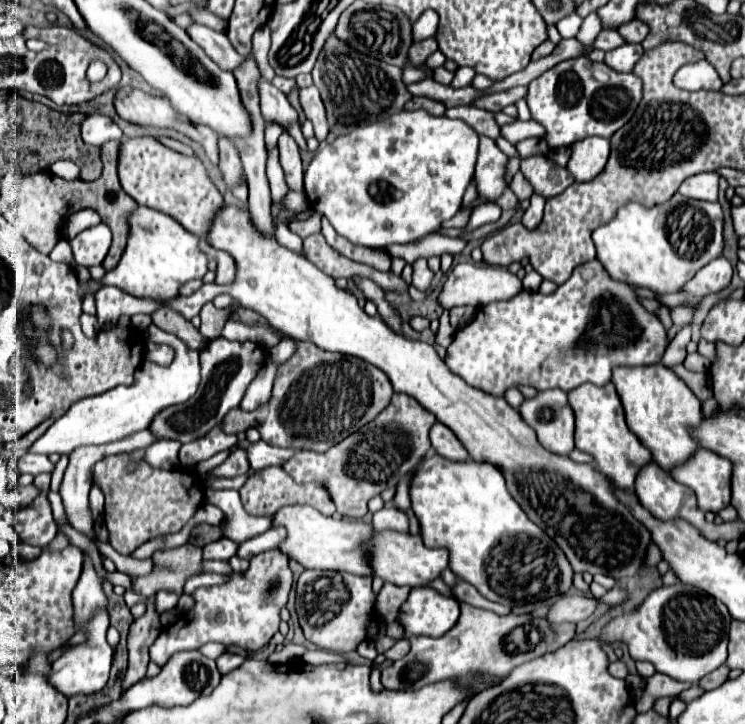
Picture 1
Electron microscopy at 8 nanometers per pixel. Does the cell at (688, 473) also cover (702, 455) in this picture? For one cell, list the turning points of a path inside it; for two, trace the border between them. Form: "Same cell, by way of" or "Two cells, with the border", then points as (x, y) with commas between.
Same cell, by way of (697, 464)

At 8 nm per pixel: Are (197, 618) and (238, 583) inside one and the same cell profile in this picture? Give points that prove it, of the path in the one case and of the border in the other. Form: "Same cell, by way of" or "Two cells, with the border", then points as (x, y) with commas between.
Same cell, by way of (205, 611), (212, 603)

